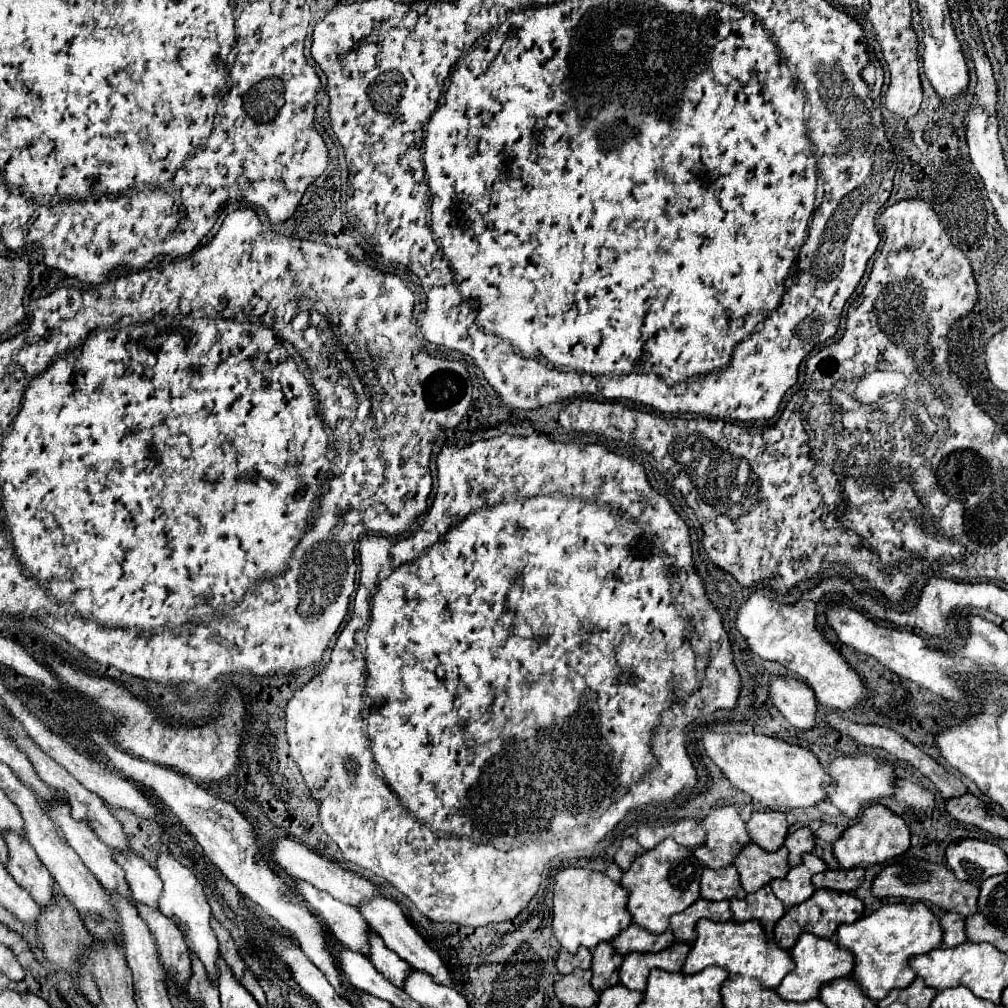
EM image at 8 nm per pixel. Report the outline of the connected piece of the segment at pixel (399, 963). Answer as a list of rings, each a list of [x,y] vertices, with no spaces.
[[[368,932],[370,934],[370,962],[374,964],[374,968],[386,978],[390,980],[394,986],[402,986],[402,980],[406,976],[406,972],[410,970],[410,964],[404,962],[402,958],[398,958],[392,950],[388,950],[382,942],[382,938],[376,932]]]

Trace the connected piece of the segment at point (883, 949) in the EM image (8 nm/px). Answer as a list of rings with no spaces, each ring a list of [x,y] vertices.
[[[922,902],[886,904],[854,924],[838,926],[836,944],[854,954],[852,978],[860,984],[870,1000],[882,1000],[892,988],[904,988],[914,980],[914,970],[908,966],[912,954],[926,954],[942,942],[942,928],[938,918]]]

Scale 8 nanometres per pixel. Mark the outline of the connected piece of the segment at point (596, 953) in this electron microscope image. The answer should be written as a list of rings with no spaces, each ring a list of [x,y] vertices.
[[[608,942],[598,944],[592,950],[592,974],[594,978],[590,984],[596,990],[604,990],[606,986],[618,984],[618,968],[622,964],[622,954],[614,952],[614,948]]]

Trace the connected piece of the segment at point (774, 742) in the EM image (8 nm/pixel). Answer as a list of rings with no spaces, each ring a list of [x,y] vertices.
[[[706,732],[702,736],[708,758],[722,770],[730,784],[746,792],[760,808],[766,810],[792,810],[808,808],[826,798],[822,784],[832,778],[826,774],[816,756],[802,748],[764,734],[718,734]]]

